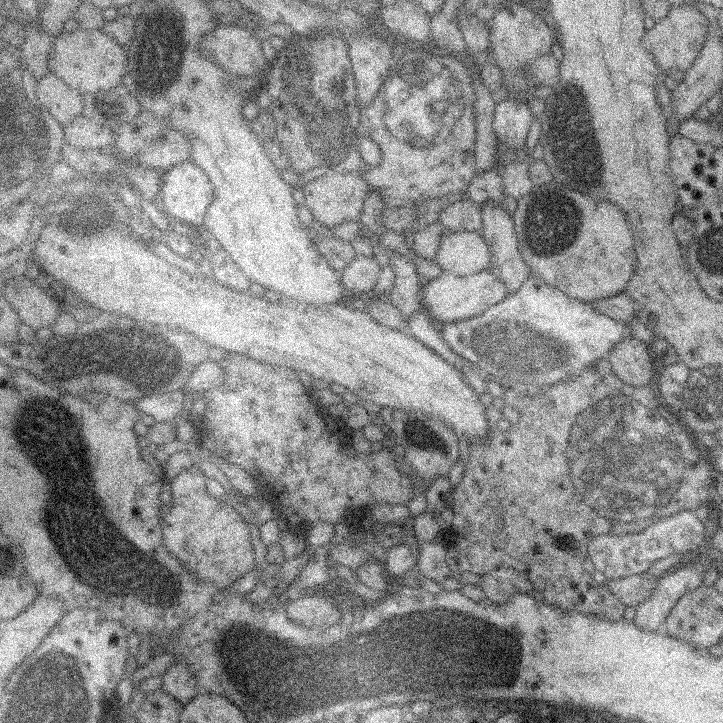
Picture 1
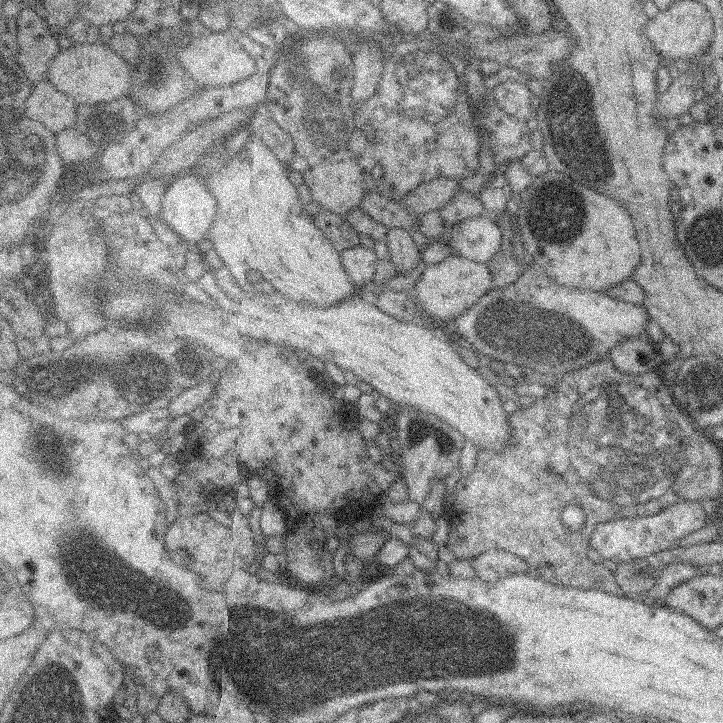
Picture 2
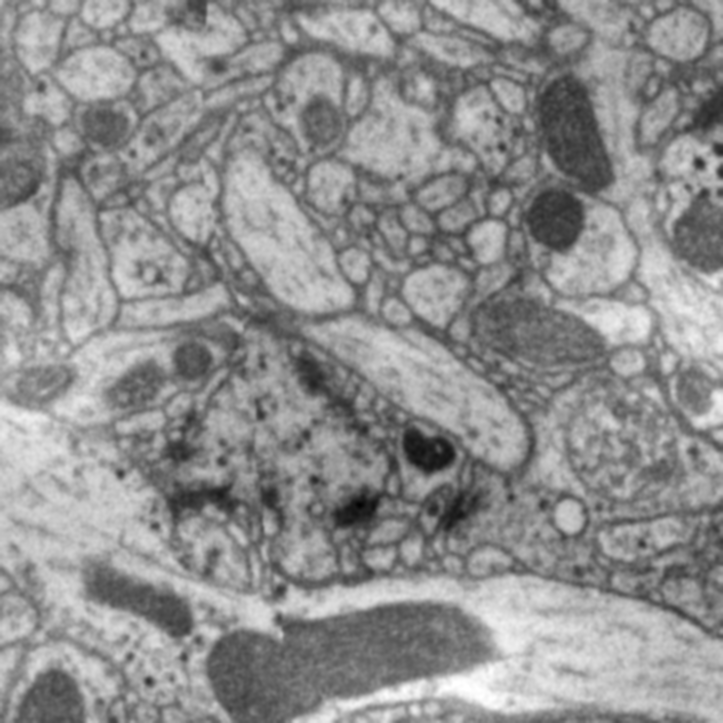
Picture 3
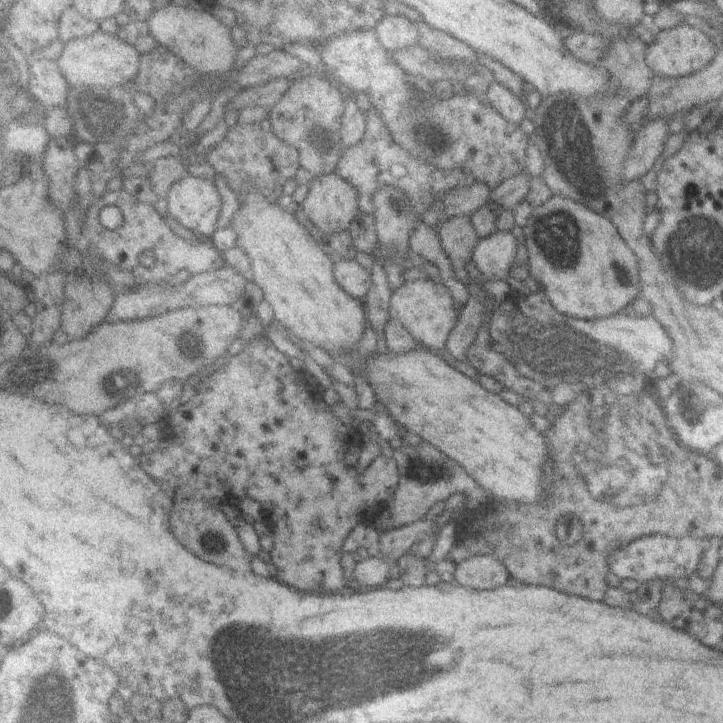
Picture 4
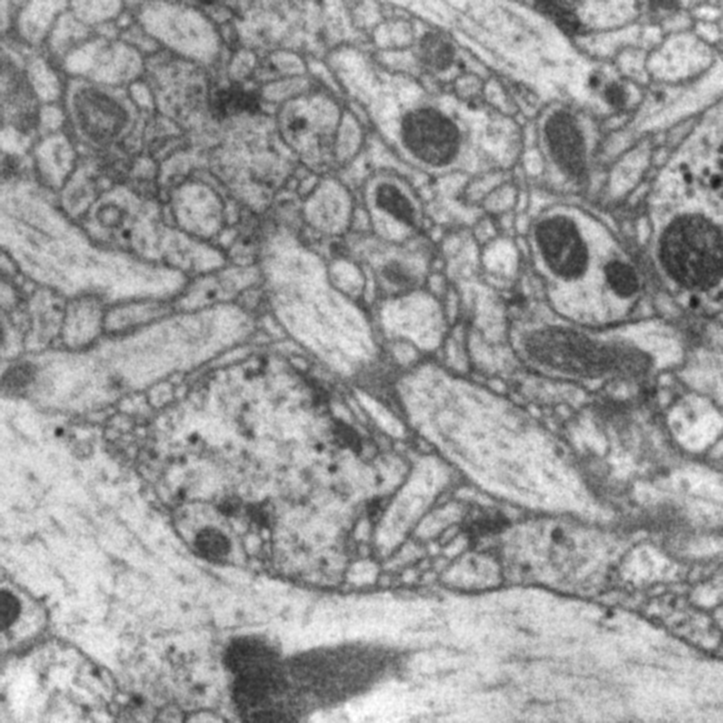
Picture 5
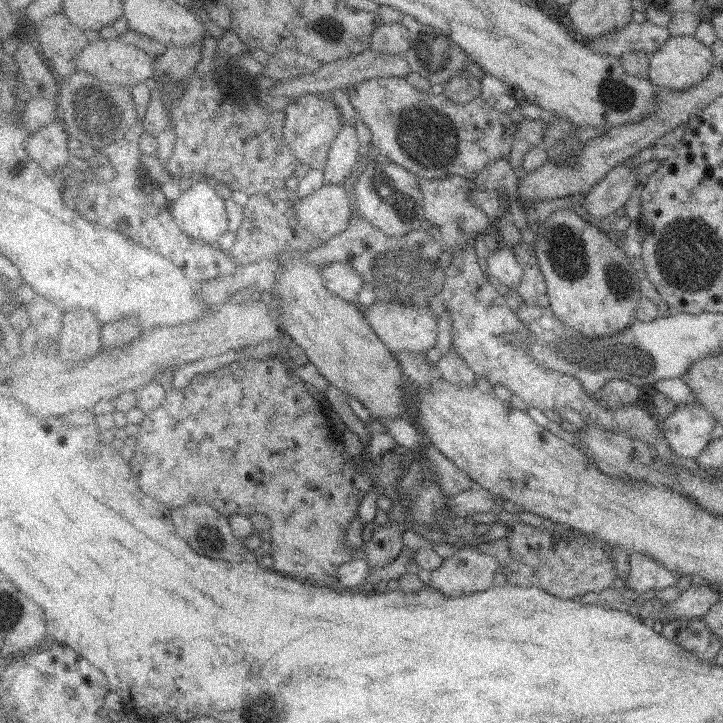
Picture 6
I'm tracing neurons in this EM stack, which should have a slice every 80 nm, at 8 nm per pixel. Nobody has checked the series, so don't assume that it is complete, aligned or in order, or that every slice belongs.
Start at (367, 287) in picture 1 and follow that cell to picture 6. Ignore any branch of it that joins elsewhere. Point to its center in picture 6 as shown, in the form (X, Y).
(342, 279)

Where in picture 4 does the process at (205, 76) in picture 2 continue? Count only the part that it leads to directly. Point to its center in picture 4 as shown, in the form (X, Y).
(200, 38)

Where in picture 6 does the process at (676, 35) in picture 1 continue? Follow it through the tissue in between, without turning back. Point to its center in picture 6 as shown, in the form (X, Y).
(685, 62)

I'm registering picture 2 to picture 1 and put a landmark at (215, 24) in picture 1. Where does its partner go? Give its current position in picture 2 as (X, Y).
(213, 38)

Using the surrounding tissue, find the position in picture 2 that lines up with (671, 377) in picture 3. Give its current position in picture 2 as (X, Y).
(674, 377)

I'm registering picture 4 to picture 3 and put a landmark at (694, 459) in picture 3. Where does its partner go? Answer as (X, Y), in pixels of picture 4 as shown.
(695, 473)

